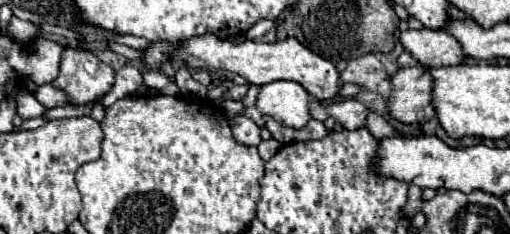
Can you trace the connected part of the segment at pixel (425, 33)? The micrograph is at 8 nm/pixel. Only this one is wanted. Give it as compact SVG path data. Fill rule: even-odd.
M406 30L400 34L400 42L420 64L432 68L458 66L466 58L460 42L446 30Z

